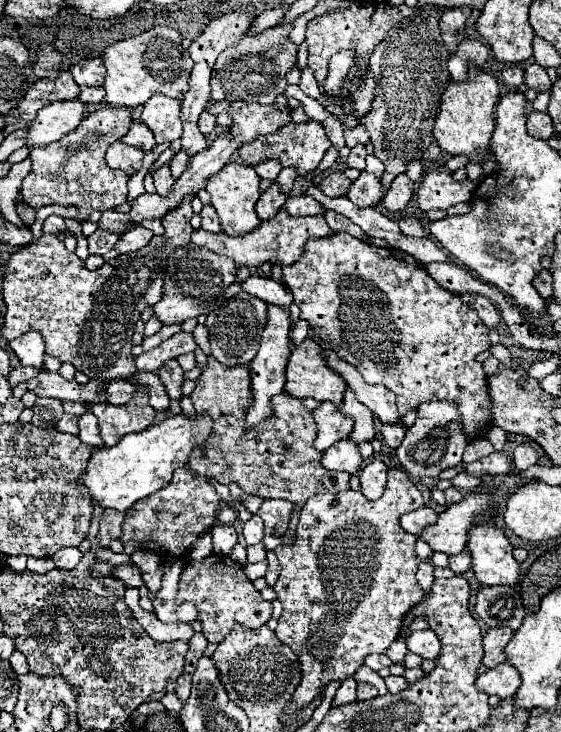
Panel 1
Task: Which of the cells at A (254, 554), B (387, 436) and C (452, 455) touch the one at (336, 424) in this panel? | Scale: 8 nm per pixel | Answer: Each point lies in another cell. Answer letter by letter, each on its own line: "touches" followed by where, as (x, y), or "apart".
A: apart
B: apart
C: apart

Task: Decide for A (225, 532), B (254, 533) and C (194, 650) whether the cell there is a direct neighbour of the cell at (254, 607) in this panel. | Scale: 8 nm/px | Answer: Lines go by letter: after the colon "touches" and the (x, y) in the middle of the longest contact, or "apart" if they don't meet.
A: touches (220, 553)
B: apart
C: touches (205, 636)

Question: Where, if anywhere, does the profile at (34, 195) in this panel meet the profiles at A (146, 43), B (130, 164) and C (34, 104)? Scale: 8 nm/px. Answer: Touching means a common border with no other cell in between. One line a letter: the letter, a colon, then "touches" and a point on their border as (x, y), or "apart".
A: touches (119, 106)
B: touches (109, 165)
C: apart

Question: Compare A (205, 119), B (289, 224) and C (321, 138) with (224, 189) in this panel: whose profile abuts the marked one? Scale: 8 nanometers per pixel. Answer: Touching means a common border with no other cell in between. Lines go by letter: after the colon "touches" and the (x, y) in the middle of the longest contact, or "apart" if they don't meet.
A: apart
B: touches (244, 234)
C: touches (246, 163)

